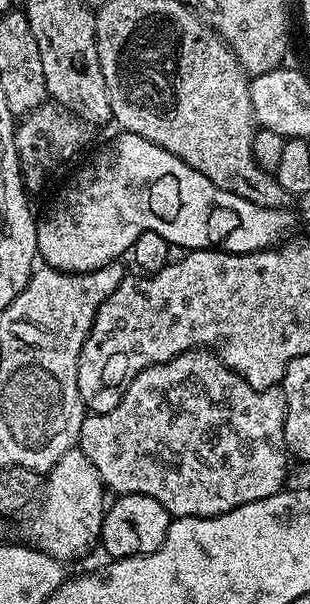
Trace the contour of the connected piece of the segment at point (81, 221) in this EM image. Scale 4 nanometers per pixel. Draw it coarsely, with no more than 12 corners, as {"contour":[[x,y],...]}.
{"contour":[[119,131],[37,221],[41,263],[94,272],[145,231],[281,245],[294,212]]}

